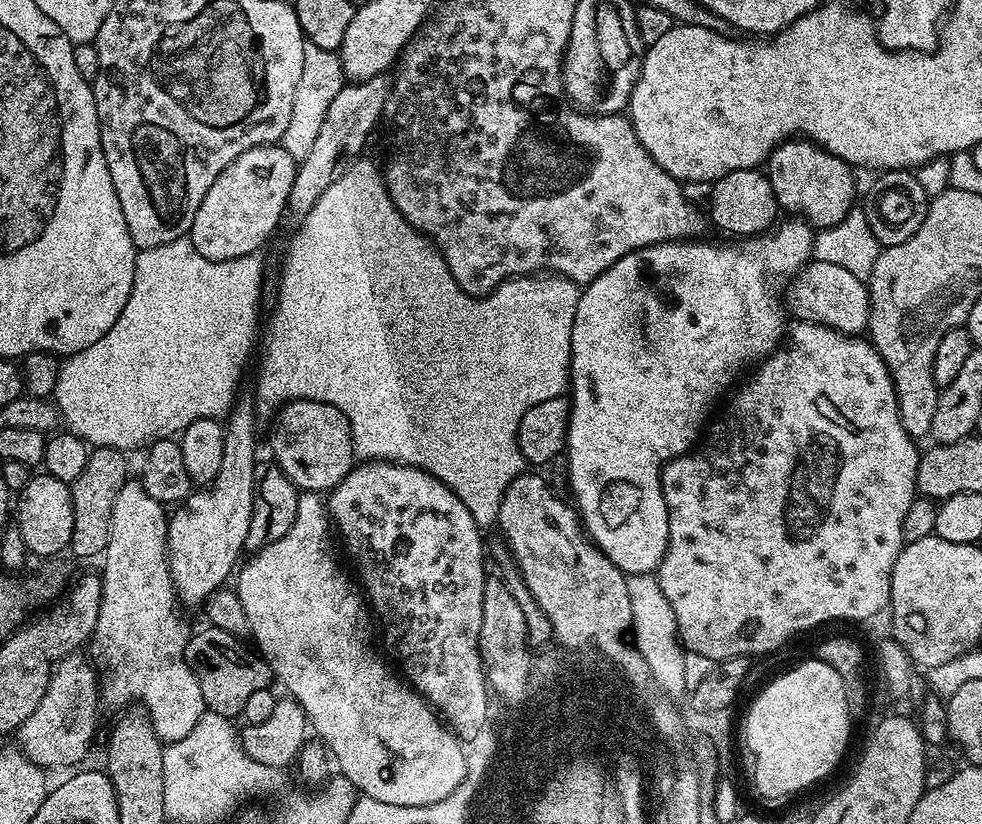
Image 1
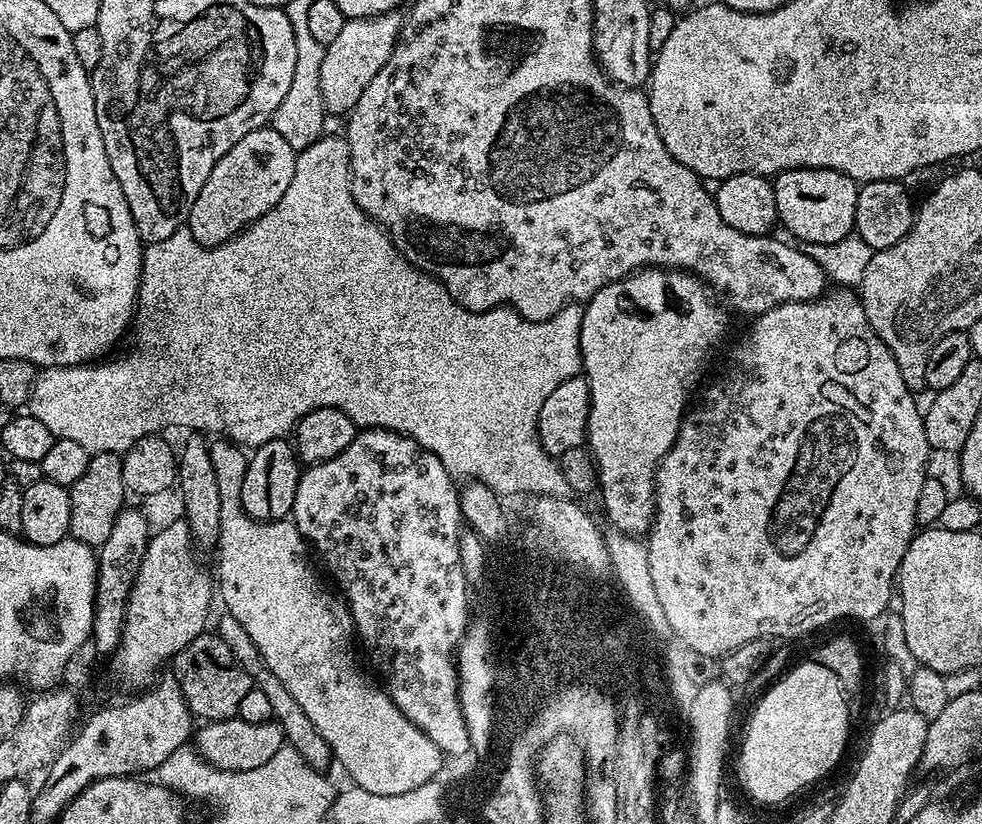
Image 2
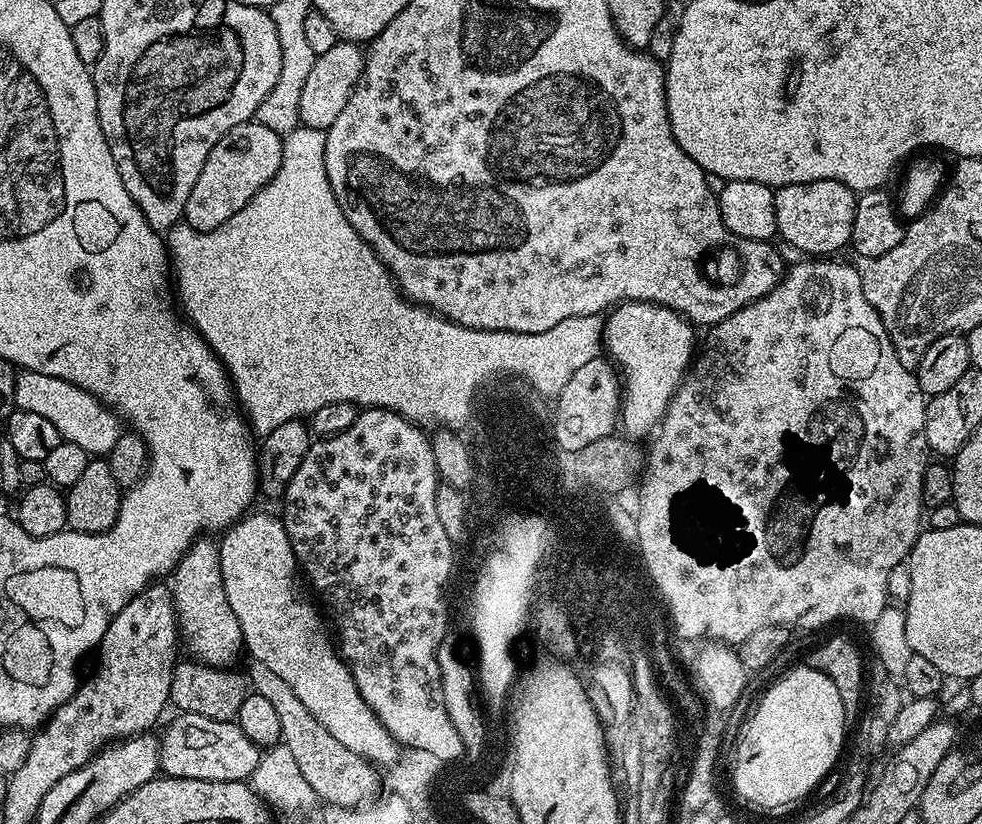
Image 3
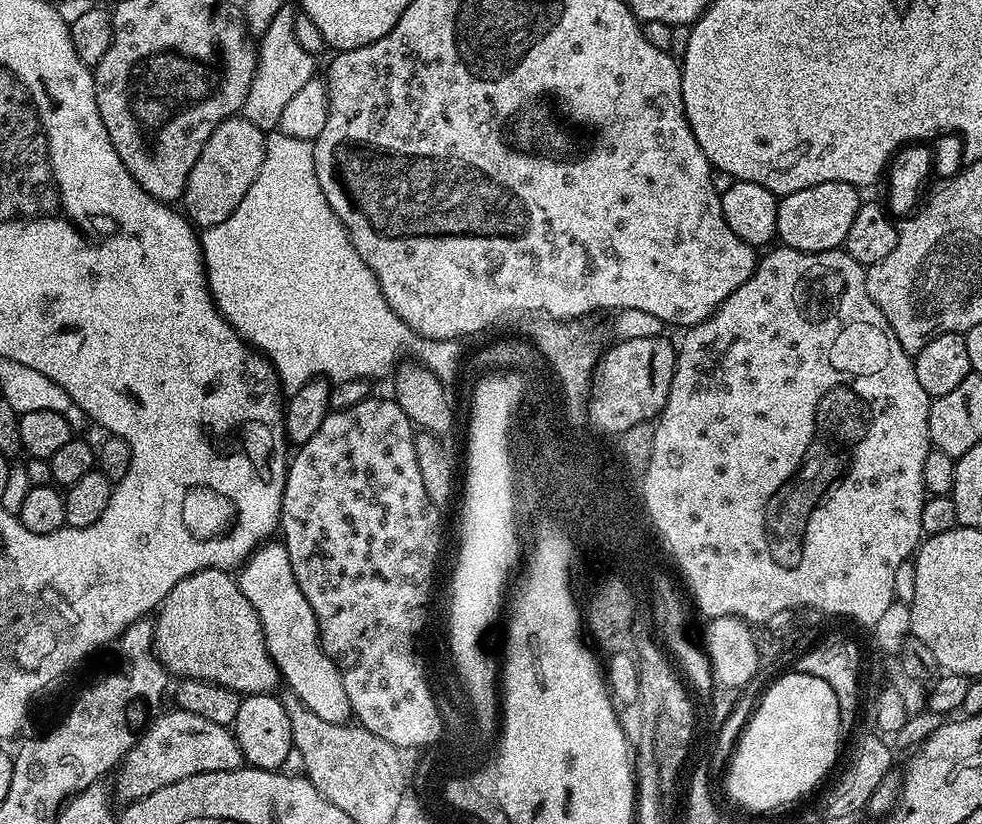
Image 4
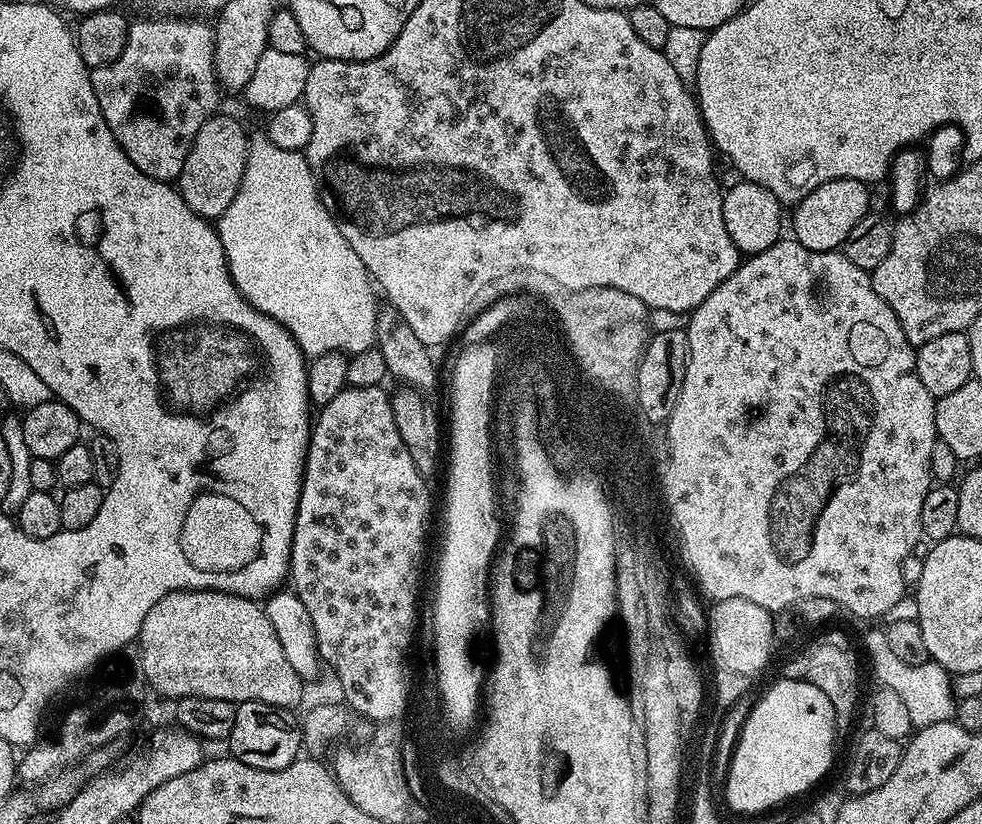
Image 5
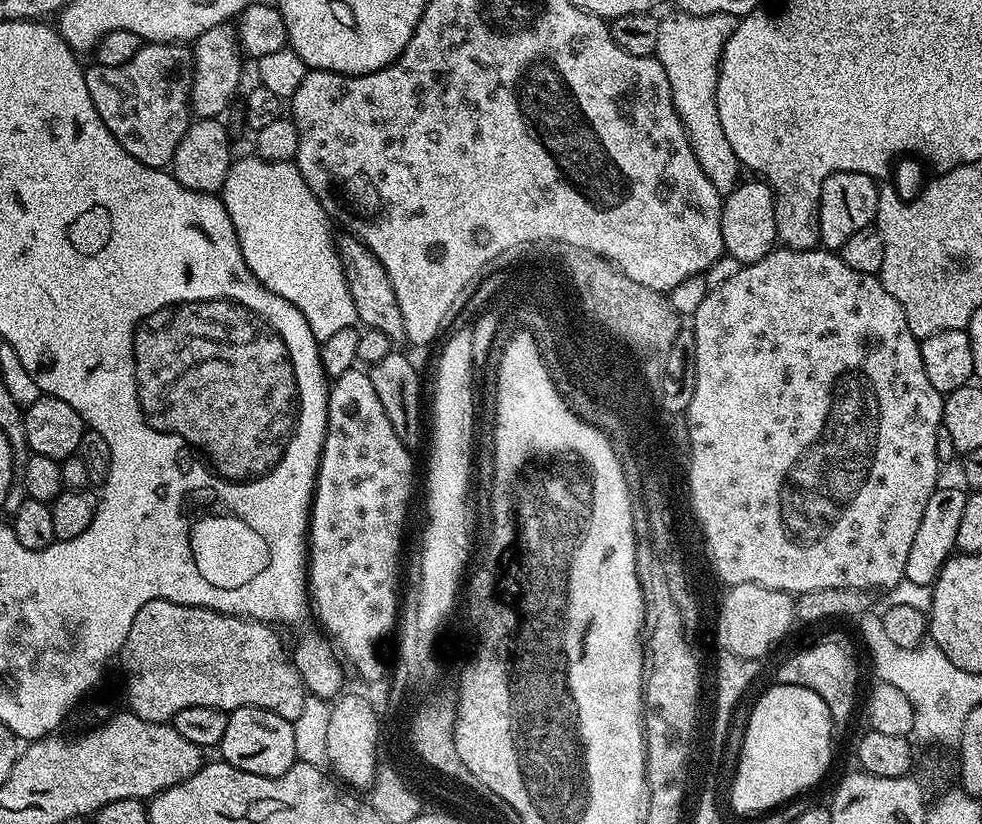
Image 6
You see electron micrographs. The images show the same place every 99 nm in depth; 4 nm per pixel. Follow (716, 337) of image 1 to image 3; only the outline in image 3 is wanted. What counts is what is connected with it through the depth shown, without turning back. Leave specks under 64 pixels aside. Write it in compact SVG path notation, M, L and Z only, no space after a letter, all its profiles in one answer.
M626 300L607 313L602 344L606 352L608 348L607 355L614 361L622 377L620 420L625 437L651 437L657 431L676 387L694 359L698 336L696 340L692 331L693 325L685 316L679 316L661 304Z

